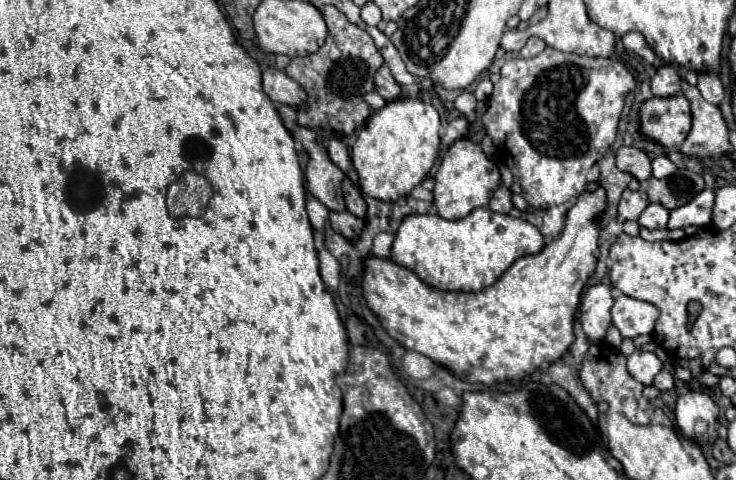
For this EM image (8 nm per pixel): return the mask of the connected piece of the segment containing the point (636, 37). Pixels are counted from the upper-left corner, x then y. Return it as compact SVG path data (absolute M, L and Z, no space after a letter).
M628 32L624 38L622 38L622 44L628 52L634 52L638 56L642 56L646 62L654 62L656 60L656 52L648 46L646 38L640 34L640 32Z

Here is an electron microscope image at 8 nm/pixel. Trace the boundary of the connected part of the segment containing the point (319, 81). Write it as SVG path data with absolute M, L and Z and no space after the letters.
M326 4L322 12L328 24L326 44L310 56L292 58L286 66L286 74L308 94L306 110L298 110L298 124L306 128L324 128L336 136L352 136L372 116L372 108L364 102L364 96L374 92L374 76L384 64L384 58L368 32L352 24L336 6Z

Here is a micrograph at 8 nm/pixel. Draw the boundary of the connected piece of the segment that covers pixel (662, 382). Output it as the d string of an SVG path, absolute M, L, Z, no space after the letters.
M660 370L654 378L654 386L660 390L660 392L666 392L666 390L672 390L674 388L674 376L670 370Z

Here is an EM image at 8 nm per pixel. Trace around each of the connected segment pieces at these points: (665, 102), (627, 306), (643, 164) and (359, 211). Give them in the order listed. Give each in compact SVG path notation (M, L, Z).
M684 94L652 98L640 108L640 126L654 142L666 148L680 148L692 126L690 102Z
M624 294L612 306L612 324L620 330L624 338L652 334L658 318L660 310L654 304Z
M626 146L618 148L616 150L616 166L618 166L618 170L632 174L640 182L644 182L652 176L650 158L640 148L626 148Z
M344 178L344 182L342 182L342 190L344 190L348 212L364 220L366 218L366 202L362 198L362 192L348 178Z

